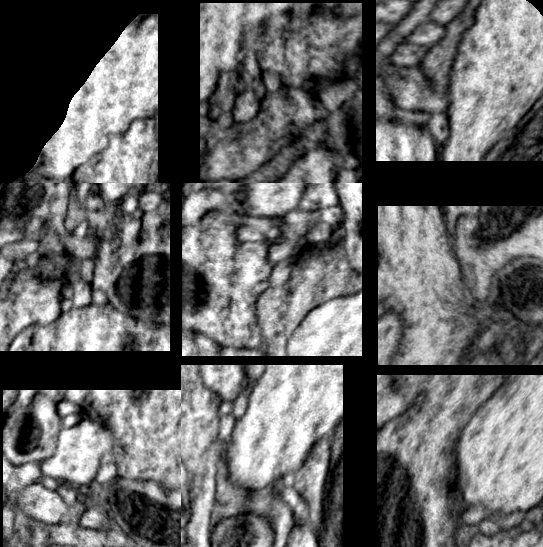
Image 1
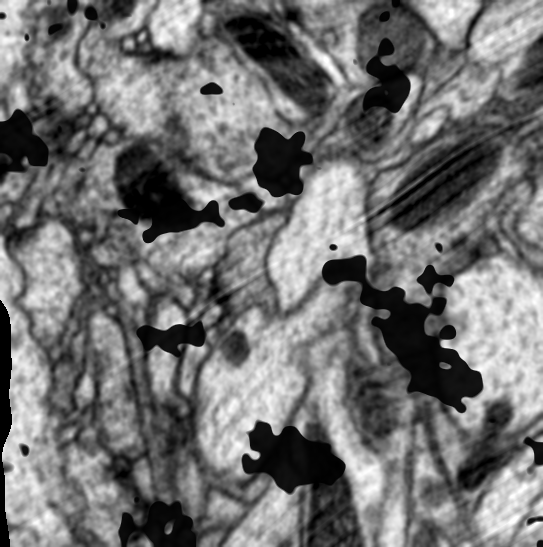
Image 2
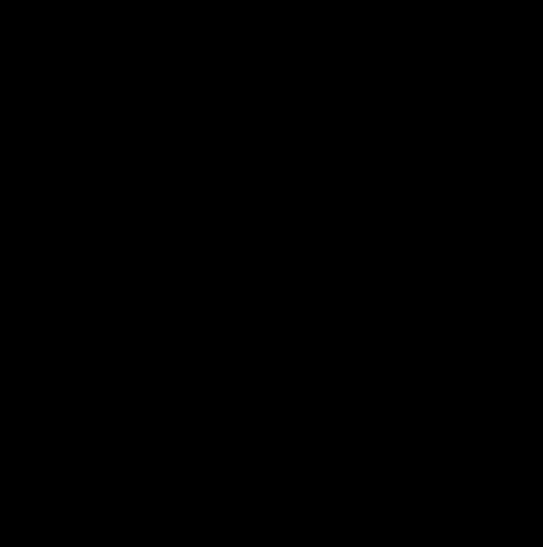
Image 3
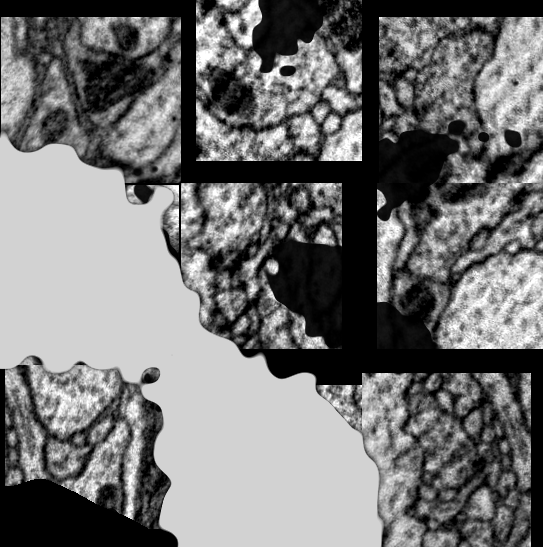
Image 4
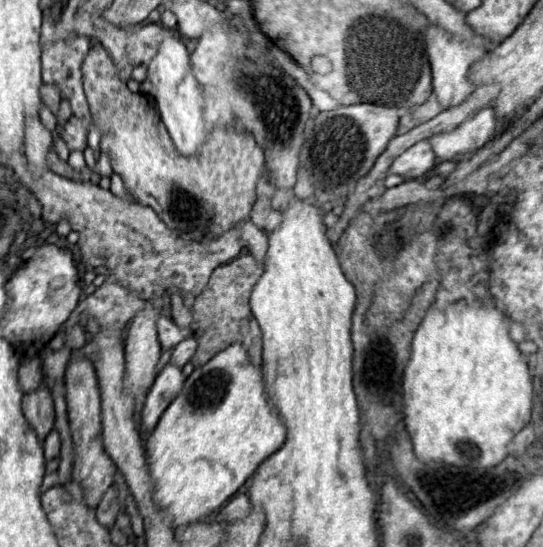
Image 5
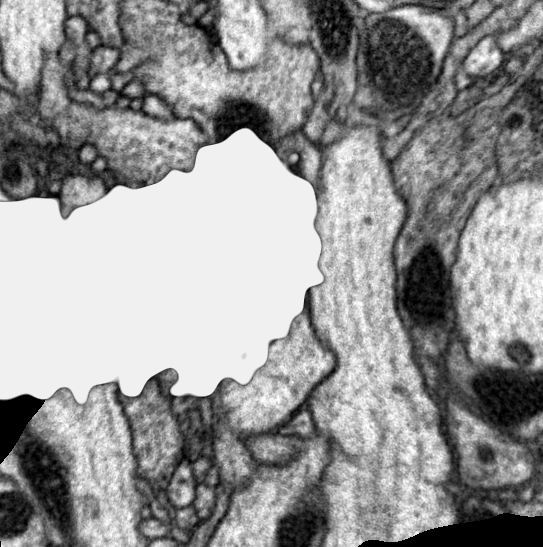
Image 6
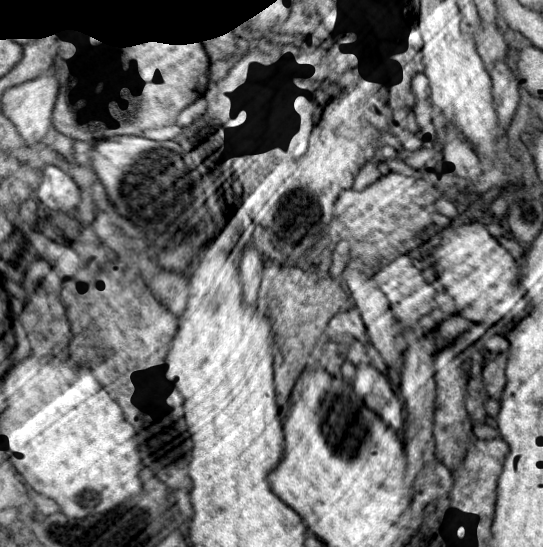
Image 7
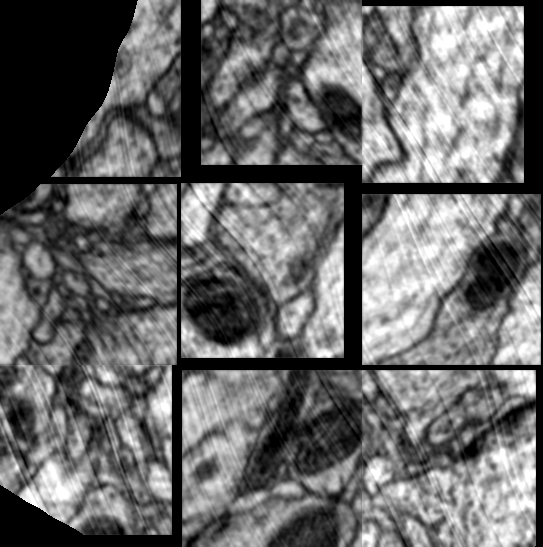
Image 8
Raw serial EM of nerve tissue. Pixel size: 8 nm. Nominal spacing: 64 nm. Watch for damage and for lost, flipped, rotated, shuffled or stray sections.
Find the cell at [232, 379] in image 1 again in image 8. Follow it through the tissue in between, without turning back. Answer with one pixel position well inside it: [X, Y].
[291, 318]

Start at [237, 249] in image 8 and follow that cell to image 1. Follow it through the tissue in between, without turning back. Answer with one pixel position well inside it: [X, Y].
[321, 276]

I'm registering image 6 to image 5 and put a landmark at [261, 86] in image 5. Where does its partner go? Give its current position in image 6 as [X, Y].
[313, 0]

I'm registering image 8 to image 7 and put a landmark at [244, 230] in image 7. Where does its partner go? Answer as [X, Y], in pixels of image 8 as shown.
[276, 353]

